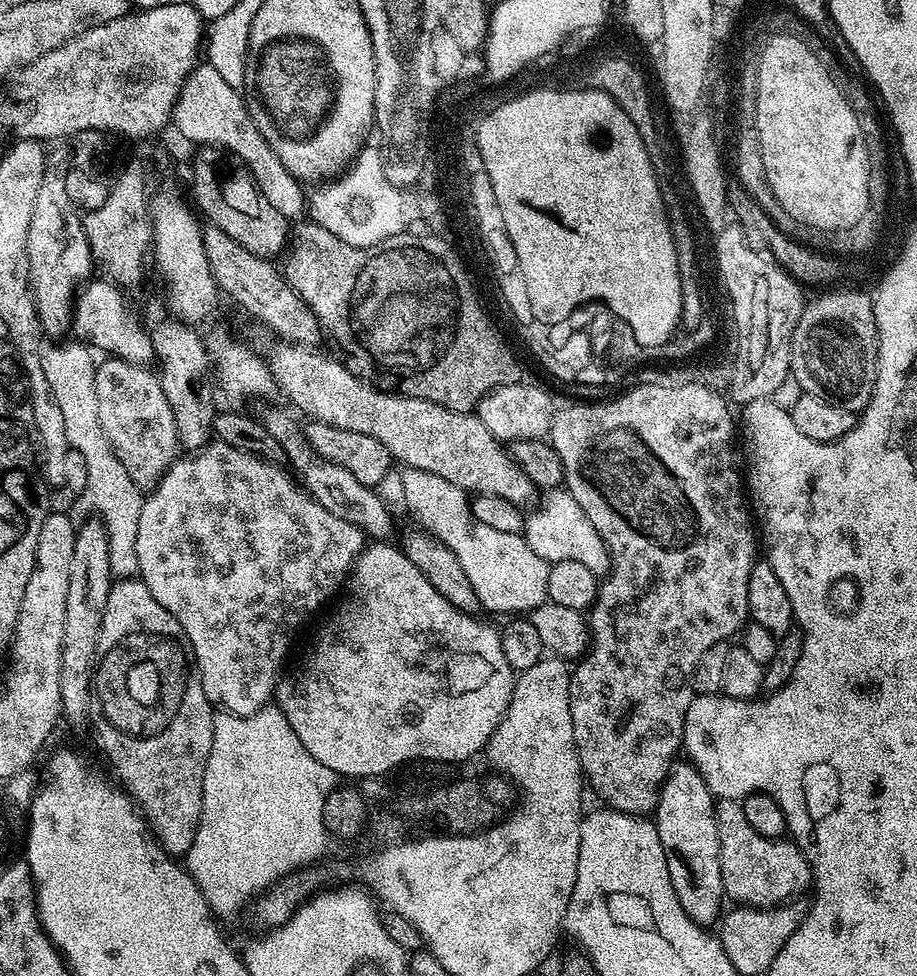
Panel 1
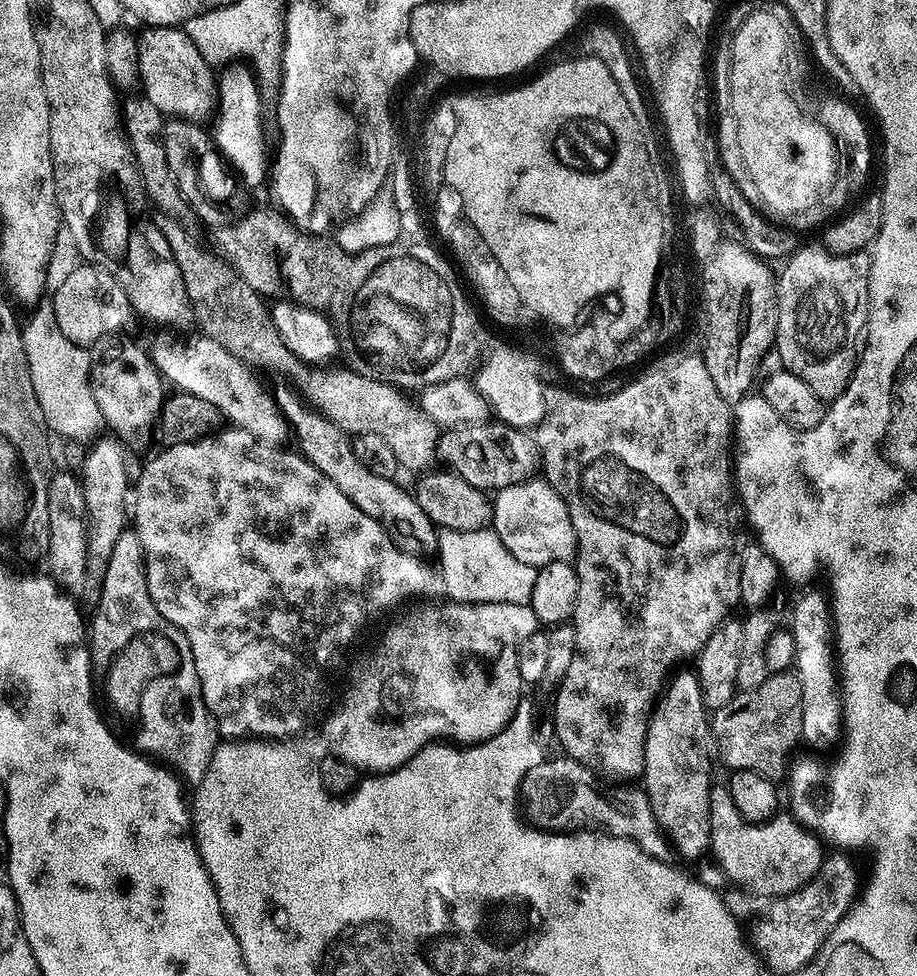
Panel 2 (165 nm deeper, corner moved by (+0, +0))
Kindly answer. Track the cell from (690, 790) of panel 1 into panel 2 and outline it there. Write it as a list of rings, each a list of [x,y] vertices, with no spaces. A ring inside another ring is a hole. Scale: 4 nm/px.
[[[695,671],[679,672],[663,685],[648,717],[642,787],[675,855],[699,861],[699,856],[709,851],[712,842],[708,814],[714,781],[708,777],[708,768],[700,753],[700,731],[706,715],[700,680]]]

